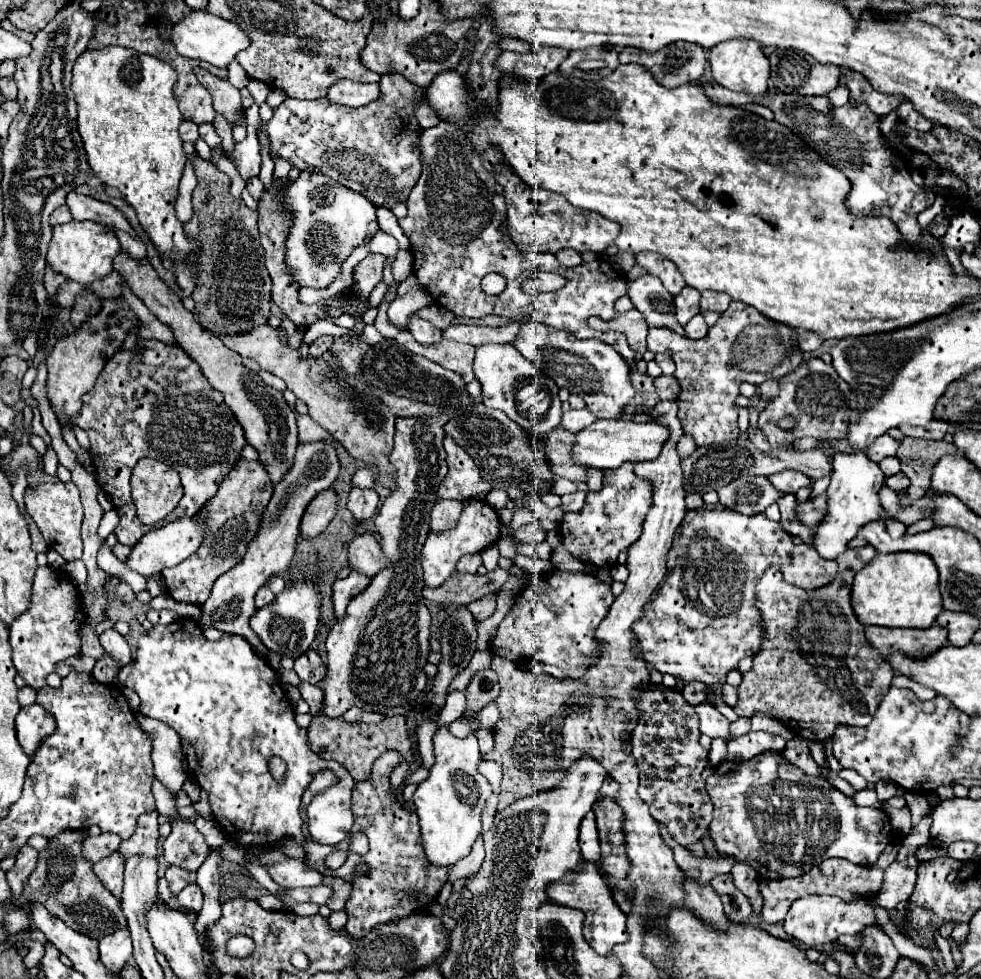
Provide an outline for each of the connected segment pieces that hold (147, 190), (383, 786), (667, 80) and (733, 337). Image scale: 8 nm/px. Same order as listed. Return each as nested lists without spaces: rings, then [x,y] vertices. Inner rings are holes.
[[[122,46],[86,50],[84,54],[78,56],[72,70],[72,92],[78,102],[78,130],[94,174],[106,186],[114,186],[120,190],[122,198],[136,210],[142,228],[156,244],[160,256],[170,256],[172,262],[182,258],[182,266],[176,266],[176,276],[182,292],[190,296],[196,286],[196,278],[190,272],[188,258],[192,256],[190,250],[194,250],[198,244],[186,238],[182,222],[176,218],[174,212],[178,182],[186,164],[186,154],[182,150],[182,140],[178,134],[178,126],[184,122],[184,116],[178,110],[174,84],[176,84],[176,70],[172,70],[172,66],[154,56],[140,54],[132,48],[122,48]]]
[[[382,754],[372,766],[372,778],[368,782],[360,782],[354,786],[354,790],[352,790],[354,828],[350,830],[348,840],[344,840],[336,846],[304,842],[304,850],[308,854],[312,868],[316,868],[324,876],[344,878],[354,886],[354,890],[346,902],[346,912],[350,916],[346,930],[356,938],[366,936],[376,924],[384,924],[394,918],[408,916],[416,910],[422,910],[436,898],[436,894],[448,880],[448,868],[432,866],[426,858],[418,816],[412,814],[410,810],[402,808],[396,802],[394,794],[388,794],[388,776],[392,772],[392,766],[396,766],[396,762],[400,762],[396,758],[396,754]],[[356,832],[364,832],[370,840],[370,850],[366,856],[356,856],[354,852],[348,852],[350,838]],[[332,850],[348,852],[346,862],[338,870],[330,870],[328,866],[324,866],[326,856]],[[358,862],[364,862],[368,866],[368,874],[356,874]]]
[[[668,44],[656,52],[644,52],[628,46],[620,52],[620,62],[636,62],[646,66],[652,76],[664,86],[676,86],[680,82],[700,80],[706,68],[706,50],[700,44]]]
[[[732,300],[728,310],[710,328],[710,334],[714,334],[714,344],[712,340],[708,342],[708,338],[694,342],[684,340],[684,336],[664,328],[650,328],[648,332],[650,352],[666,352],[678,364],[674,372],[674,378],[680,384],[680,394],[676,398],[678,418],[684,434],[692,436],[696,446],[738,438],[736,398],[740,395],[742,382],[762,384],[764,380],[780,380],[796,370],[804,358],[798,350],[796,328],[774,322],[744,302]]]

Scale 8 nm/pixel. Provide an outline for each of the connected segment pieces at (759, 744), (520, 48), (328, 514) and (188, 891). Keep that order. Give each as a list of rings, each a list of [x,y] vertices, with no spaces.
[[[750,730],[748,734],[734,738],[728,742],[728,756],[726,760],[732,762],[740,762],[754,758],[756,754],[764,754],[764,752],[782,752],[784,750],[786,740],[778,734],[770,734],[770,732],[754,732]]]
[[[502,38],[500,48],[502,50],[512,50],[512,52],[528,52],[532,46],[522,42],[522,40],[516,40],[516,38]]]
[[[328,488],[324,492],[320,492],[306,508],[304,516],[302,516],[302,524],[300,524],[300,536],[302,538],[312,538],[318,536],[334,518],[338,508],[338,494]]]
[[[196,882],[188,884],[176,898],[178,898],[180,906],[184,906],[186,910],[200,912],[200,906],[202,906],[202,890],[200,890],[200,886]]]

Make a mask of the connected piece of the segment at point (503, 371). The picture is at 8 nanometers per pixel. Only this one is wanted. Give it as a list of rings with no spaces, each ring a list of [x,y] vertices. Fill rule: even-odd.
[[[484,344],[476,348],[476,358],[474,358],[474,374],[476,380],[482,384],[482,404],[488,408],[496,408],[506,412],[510,420],[514,420],[518,426],[524,430],[530,430],[538,436],[546,434],[554,426],[560,424],[562,410],[560,410],[560,398],[558,398],[558,386],[552,382],[552,378],[546,376],[546,384],[542,376],[538,376],[538,370],[532,362],[528,362],[512,344]],[[548,400],[550,406],[544,412],[544,416],[532,418],[530,410],[536,402]]]

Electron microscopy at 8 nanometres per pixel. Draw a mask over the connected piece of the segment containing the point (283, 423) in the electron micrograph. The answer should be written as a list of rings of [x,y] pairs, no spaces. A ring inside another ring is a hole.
[[[122,250],[116,256],[116,270],[126,278],[128,286],[132,288],[132,292],[138,298],[144,300],[144,304],[150,308],[150,312],[156,314],[156,318],[160,322],[170,326],[170,330],[174,332],[176,344],[192,360],[196,360],[200,364],[204,376],[210,382],[210,386],[224,394],[224,402],[232,410],[232,414],[236,416],[238,424],[242,426],[246,442],[258,450],[258,462],[266,468],[266,472],[268,472],[268,476],[272,480],[272,486],[276,486],[284,478],[284,474],[292,468],[294,454],[296,454],[296,444],[298,444],[296,418],[294,418],[294,412],[290,410],[290,406],[284,402],[282,392],[278,392],[278,390],[270,388],[268,384],[264,384],[264,380],[258,374],[254,374],[252,370],[248,370],[242,364],[242,356],[240,354],[236,354],[234,350],[224,346],[222,340],[216,334],[212,334],[210,330],[204,330],[198,324],[198,320],[192,316],[192,312],[188,312],[182,306],[180,296],[176,296],[158,278],[156,270],[146,260],[144,262],[136,262]]]

